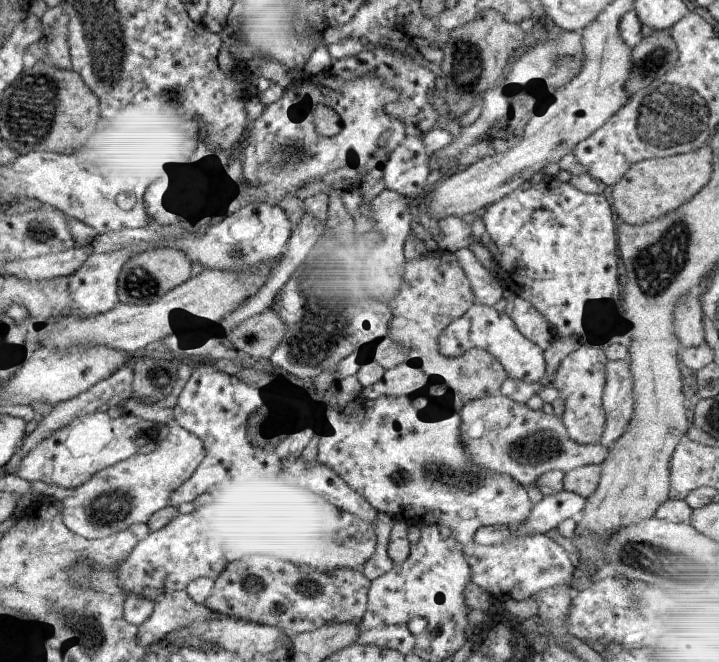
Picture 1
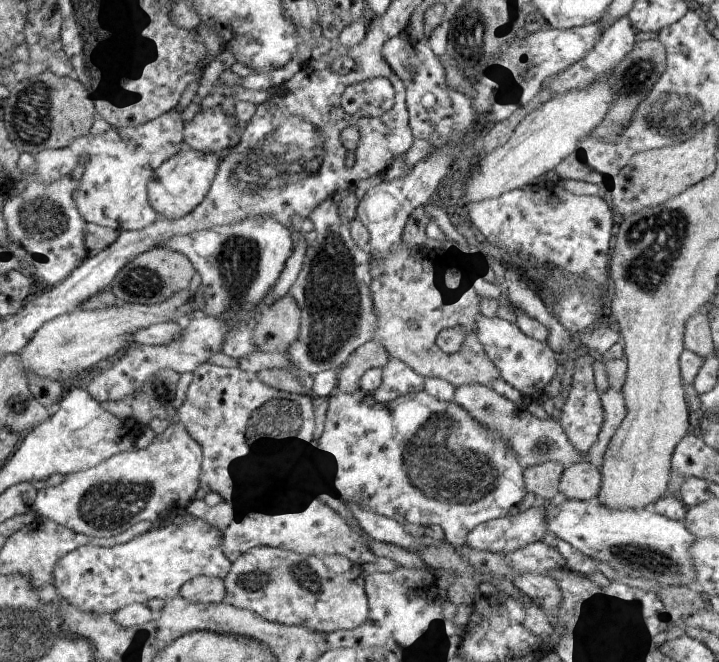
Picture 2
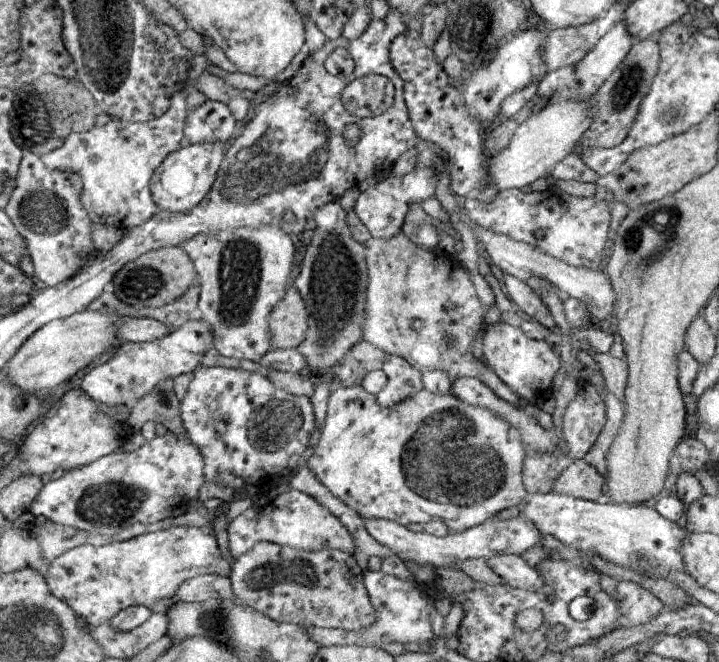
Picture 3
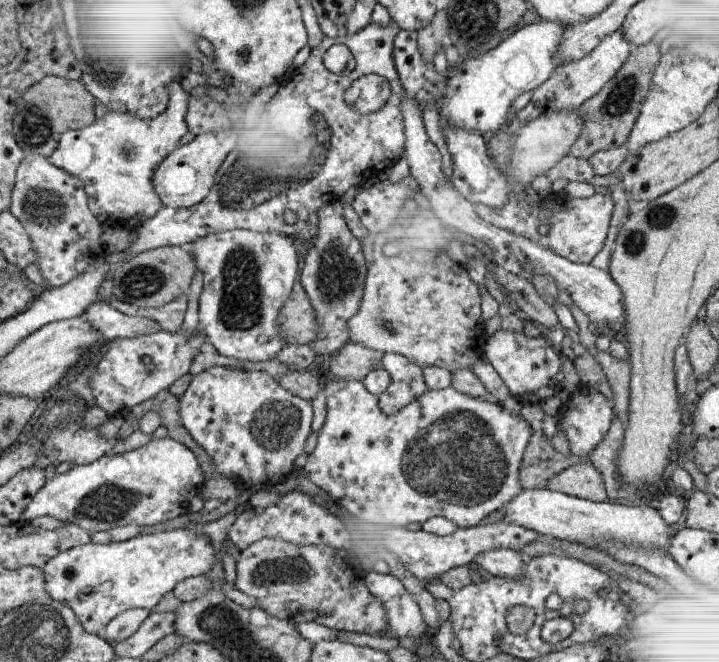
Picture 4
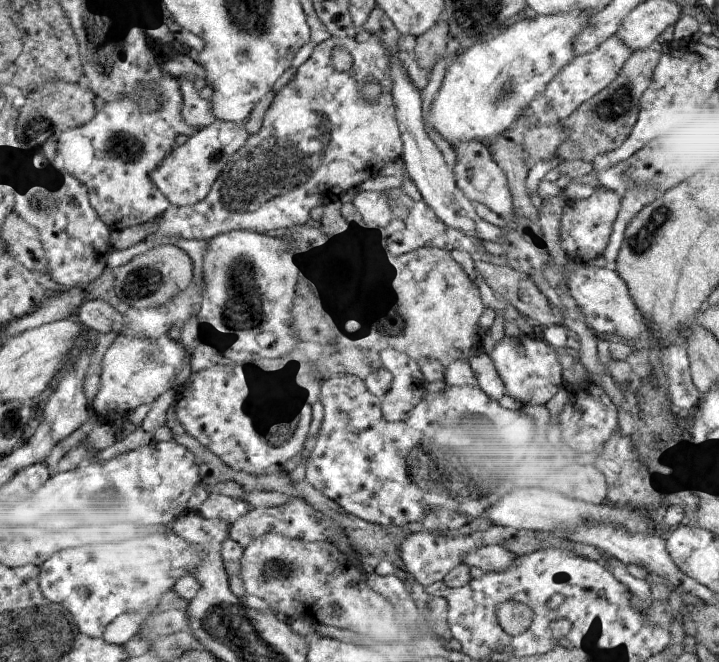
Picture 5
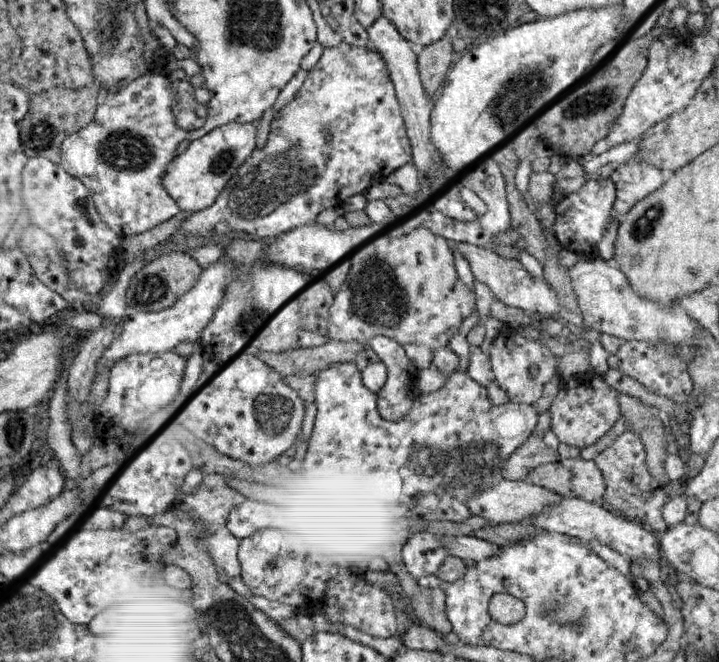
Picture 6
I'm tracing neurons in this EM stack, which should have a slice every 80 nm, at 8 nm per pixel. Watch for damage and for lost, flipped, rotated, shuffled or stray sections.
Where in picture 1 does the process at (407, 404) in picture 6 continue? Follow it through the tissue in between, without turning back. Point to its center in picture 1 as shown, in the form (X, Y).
(406, 379)

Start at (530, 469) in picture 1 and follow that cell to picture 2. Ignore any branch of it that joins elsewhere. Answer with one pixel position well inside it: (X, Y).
(534, 441)

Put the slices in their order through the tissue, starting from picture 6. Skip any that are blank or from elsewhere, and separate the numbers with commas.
6, 5, 4, 3, 2, 1

